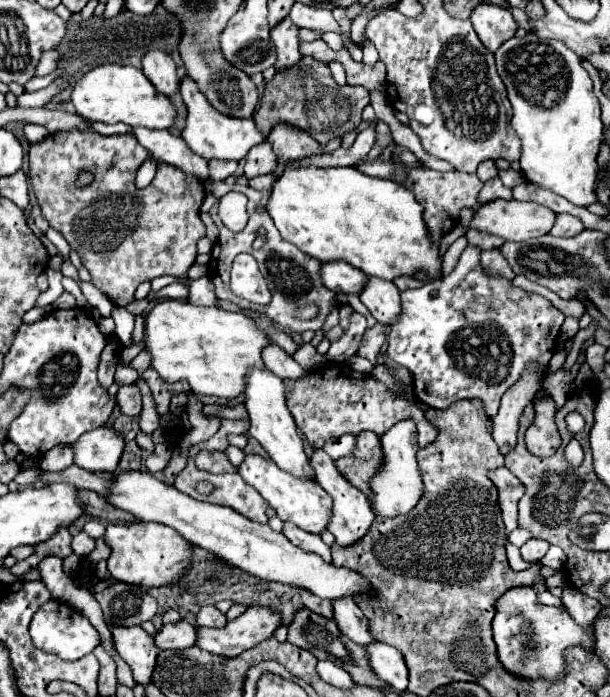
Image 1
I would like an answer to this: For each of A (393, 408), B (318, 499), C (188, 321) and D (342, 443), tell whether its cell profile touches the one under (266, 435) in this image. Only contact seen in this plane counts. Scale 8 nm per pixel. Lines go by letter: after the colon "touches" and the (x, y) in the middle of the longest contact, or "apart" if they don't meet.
A: touches (290, 412)
B: touches (288, 470)
C: touches (246, 372)
D: apart

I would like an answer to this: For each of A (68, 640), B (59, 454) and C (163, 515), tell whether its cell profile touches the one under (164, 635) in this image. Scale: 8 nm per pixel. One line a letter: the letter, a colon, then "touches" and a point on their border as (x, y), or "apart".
A: apart
B: apart
C: apart

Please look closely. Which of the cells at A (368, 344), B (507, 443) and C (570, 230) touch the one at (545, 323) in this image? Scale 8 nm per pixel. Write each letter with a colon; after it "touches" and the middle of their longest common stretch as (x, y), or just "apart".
A: touches (386, 335)
B: touches (516, 382)
C: apart

